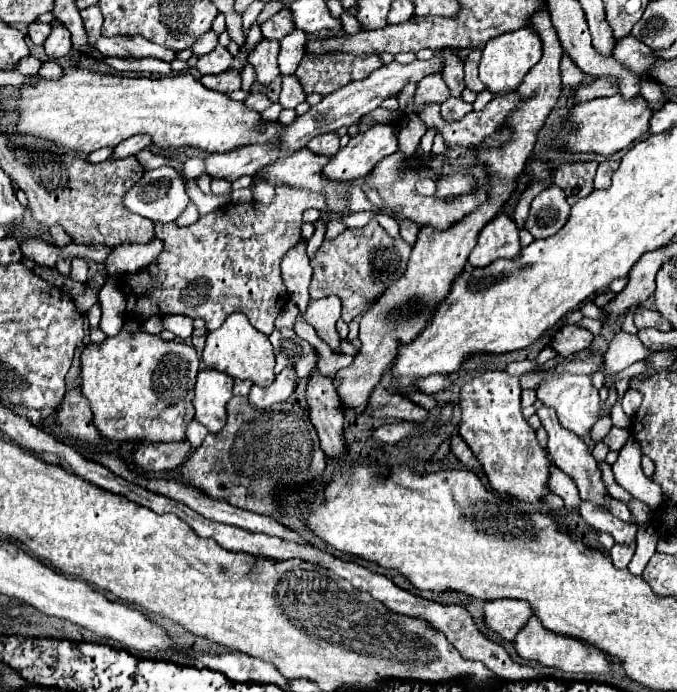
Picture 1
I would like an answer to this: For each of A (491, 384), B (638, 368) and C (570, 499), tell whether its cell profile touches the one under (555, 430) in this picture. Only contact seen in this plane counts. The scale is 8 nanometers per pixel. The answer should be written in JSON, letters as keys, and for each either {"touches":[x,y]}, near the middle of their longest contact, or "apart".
{"A":{"touches":[549,456]},"B":"apart","C":{"touches":[570,478]}}

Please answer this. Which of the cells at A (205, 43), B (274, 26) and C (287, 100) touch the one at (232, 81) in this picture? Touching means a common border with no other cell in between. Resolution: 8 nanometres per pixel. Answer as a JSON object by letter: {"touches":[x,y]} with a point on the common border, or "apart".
{"A":"apart","B":"apart","C":"apart"}

